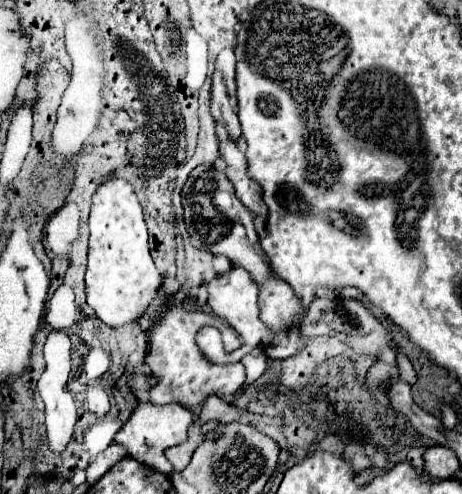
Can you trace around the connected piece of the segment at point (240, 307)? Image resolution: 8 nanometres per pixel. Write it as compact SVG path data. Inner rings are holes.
M234 265L228 273L218 275L214 281L208 281L208 293L210 293L208 307L216 315L220 315L222 319L226 319L240 333L240 337L242 337L242 347L238 351L228 353L222 359L208 359L210 363L234 363L234 361L240 361L244 355L248 355L254 347L260 345L262 349L266 349L266 345L270 345L270 341L272 341L272 329L260 321L258 291L260 291L260 285L240 265Z

